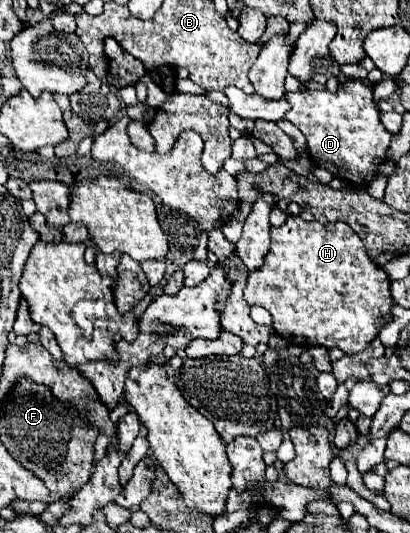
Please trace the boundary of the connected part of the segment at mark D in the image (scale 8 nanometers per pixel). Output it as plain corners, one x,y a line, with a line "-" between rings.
346,79
340,83
338,93
296,91
286,93
286,99
292,105
288,119
304,133
314,165
328,169
334,177
354,187
368,187
378,175
378,167
386,159
392,141
392,133
380,123
380,113
372,101
372,89
360,79

